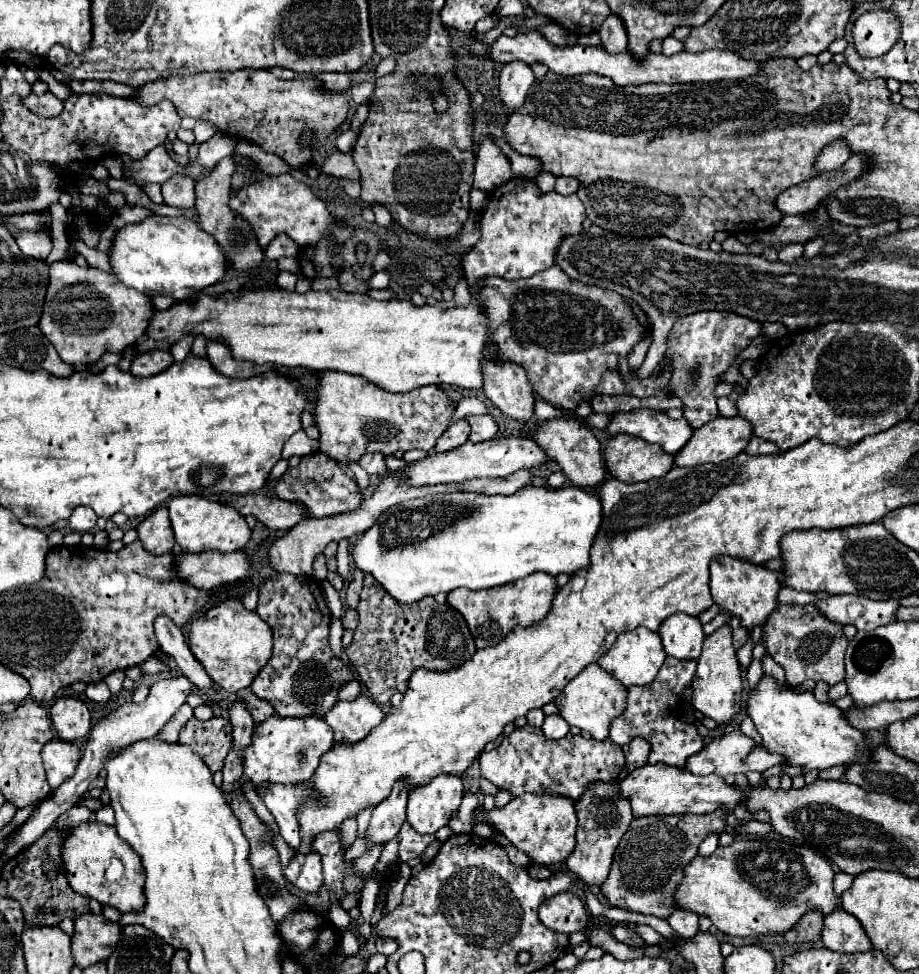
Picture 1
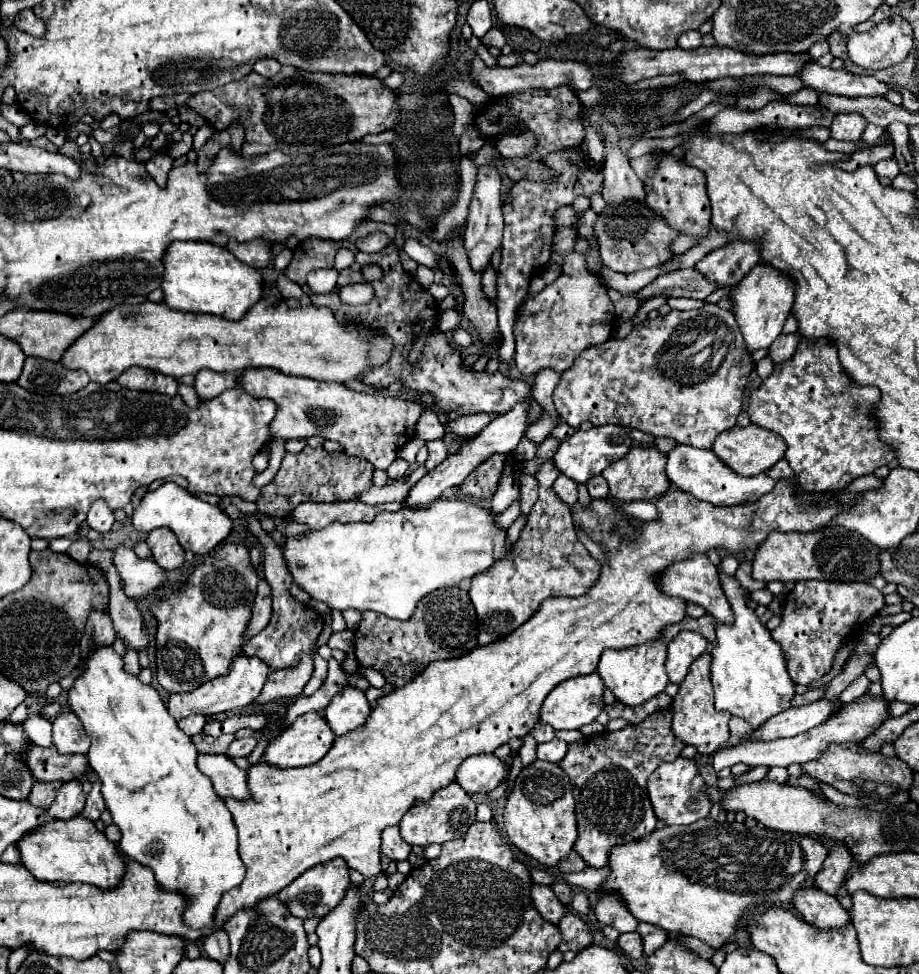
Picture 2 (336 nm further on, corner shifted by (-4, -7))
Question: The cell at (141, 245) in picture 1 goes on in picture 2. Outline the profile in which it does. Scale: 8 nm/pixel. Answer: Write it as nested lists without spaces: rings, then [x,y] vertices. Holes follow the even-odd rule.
[[[176,241],[164,257],[162,279],[164,303],[172,309],[190,313],[210,313],[228,321],[238,321],[246,311],[262,299],[262,275],[240,263],[226,247],[196,241]]]

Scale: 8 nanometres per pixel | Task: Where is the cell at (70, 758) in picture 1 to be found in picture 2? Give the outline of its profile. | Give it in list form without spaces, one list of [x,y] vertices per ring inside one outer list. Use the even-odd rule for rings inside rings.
[[[68,781],[58,791],[54,805],[48,807],[48,817],[52,819],[72,819],[82,813],[86,803],[86,795],[82,793],[82,787],[78,781]]]

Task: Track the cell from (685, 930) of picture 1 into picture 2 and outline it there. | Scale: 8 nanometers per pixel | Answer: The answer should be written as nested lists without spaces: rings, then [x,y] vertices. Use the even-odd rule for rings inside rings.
[[[640,923],[636,931],[642,935],[644,955],[652,955],[668,939],[668,931],[660,929],[656,925],[650,925],[650,923]]]

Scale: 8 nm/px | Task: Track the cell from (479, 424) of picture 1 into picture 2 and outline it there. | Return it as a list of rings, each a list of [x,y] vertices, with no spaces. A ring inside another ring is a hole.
[[[428,407],[424,415],[420,415],[420,423],[416,423],[416,437],[424,441],[434,441],[444,437],[444,427],[436,417],[436,411]]]

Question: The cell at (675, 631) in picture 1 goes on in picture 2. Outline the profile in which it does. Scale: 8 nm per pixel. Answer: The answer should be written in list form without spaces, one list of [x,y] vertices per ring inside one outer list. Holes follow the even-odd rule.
[[[680,631],[676,639],[668,643],[668,661],[666,671],[672,683],[680,685],[690,669],[690,665],[698,659],[698,655],[706,653],[708,641],[700,633]]]

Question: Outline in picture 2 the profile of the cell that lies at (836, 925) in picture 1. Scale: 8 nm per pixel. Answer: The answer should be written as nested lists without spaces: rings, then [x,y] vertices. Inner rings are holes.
[[[800,887],[792,897],[792,905],[804,921],[820,929],[840,929],[850,923],[850,915],[842,909],[838,899],[822,893],[818,887]]]

